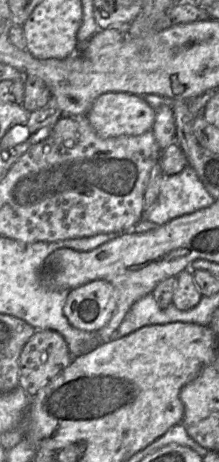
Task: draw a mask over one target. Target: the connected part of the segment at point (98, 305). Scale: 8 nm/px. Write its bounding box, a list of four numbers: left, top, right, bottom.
[63,280,116,332]

